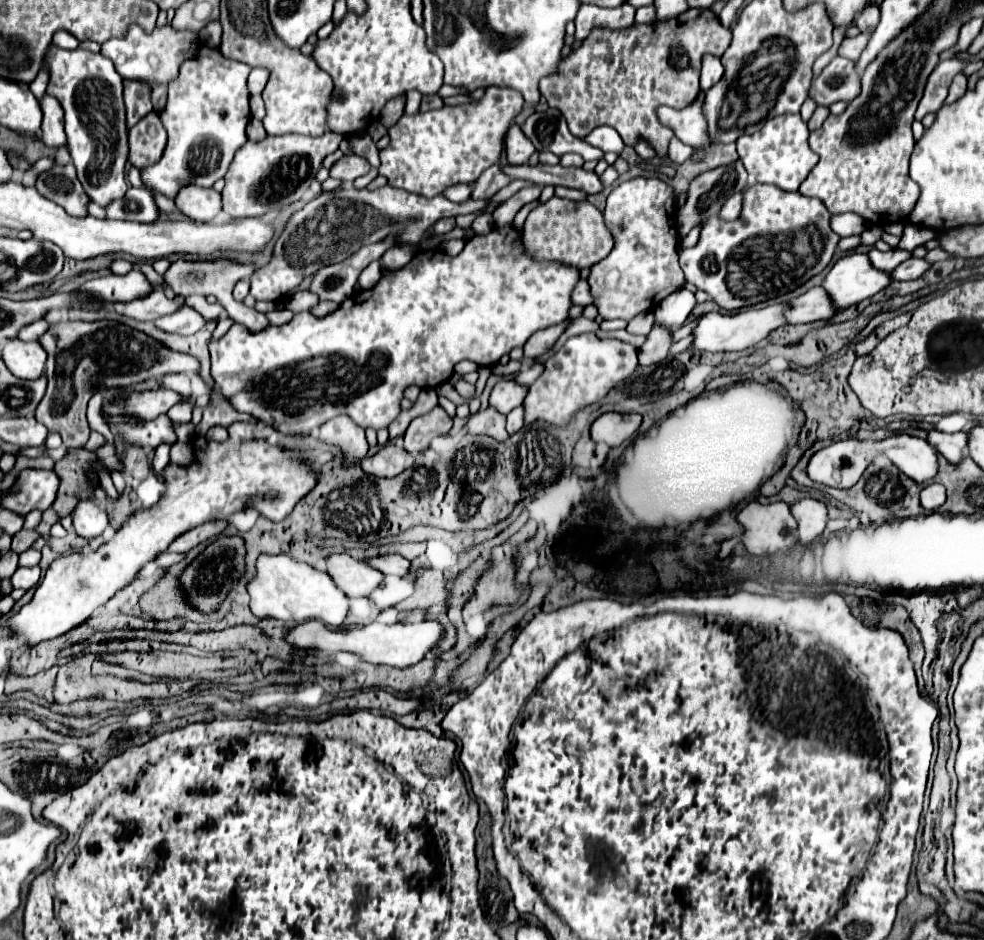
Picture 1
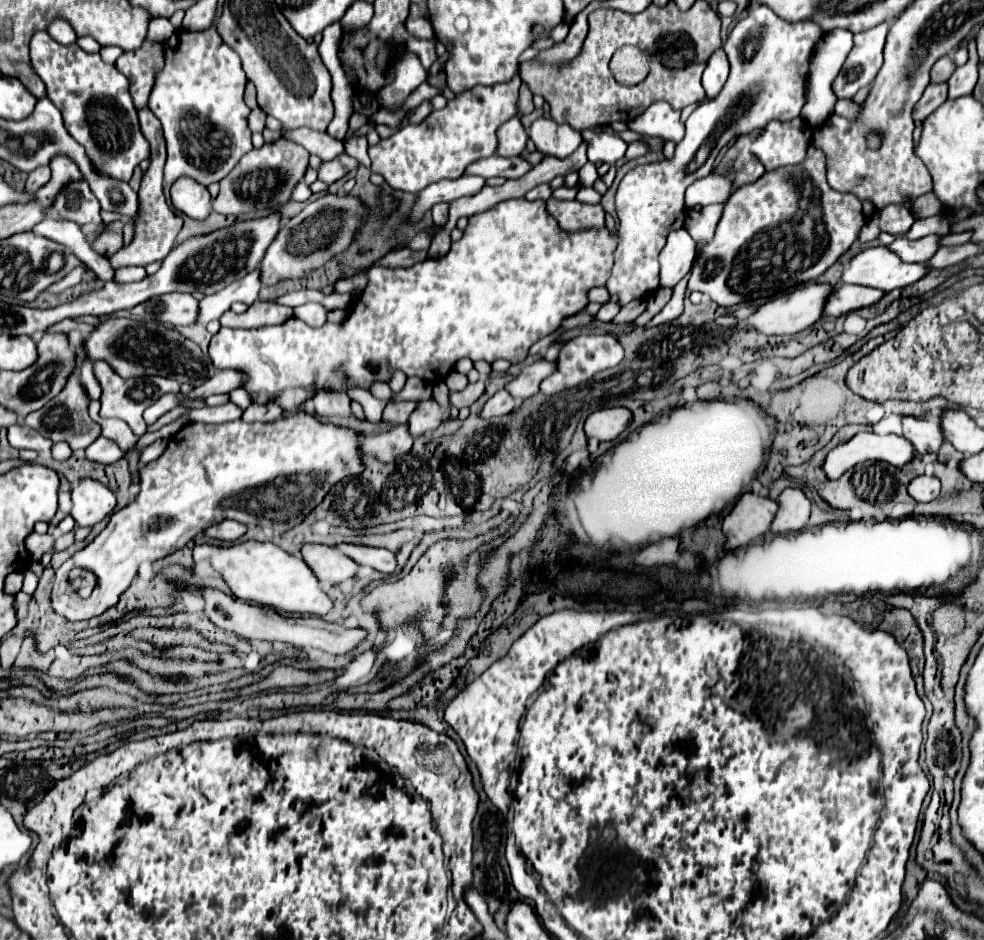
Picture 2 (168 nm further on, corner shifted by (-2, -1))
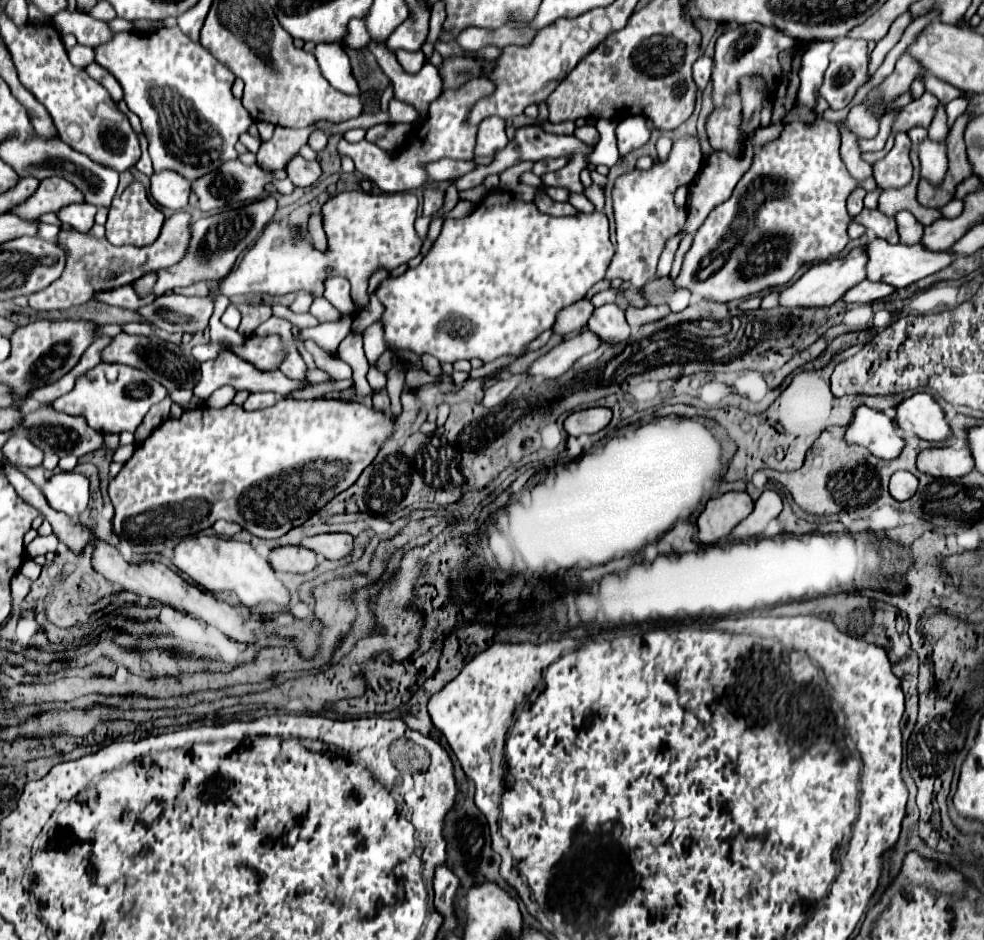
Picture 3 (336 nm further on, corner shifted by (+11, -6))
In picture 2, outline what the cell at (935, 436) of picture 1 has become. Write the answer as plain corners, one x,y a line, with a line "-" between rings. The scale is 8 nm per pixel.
904,417
902,419
904,427
904,437
916,447
916,451
922,453
932,453
940,451
942,441
944,441
944,431
940,427
940,421
926,421
926,419
916,419
916,417

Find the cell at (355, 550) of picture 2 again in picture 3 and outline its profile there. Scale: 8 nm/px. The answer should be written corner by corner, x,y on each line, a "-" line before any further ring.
347,532
341,534
317,534
307,536
301,540
301,546
313,550
315,554
327,558
327,560
341,560
351,554
353,548
353,536

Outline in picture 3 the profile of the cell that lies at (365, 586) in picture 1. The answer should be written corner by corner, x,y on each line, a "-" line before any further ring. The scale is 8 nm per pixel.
279,546
269,552
269,564
277,572
305,574
317,566
317,558
315,558
315,552
303,546

